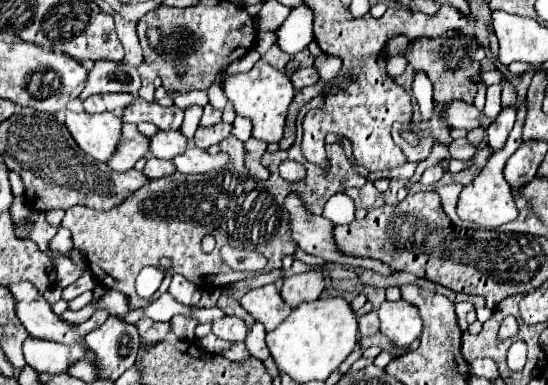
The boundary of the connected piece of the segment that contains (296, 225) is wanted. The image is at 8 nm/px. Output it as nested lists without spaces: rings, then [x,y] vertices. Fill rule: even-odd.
[[[289,193],[285,197],[285,209],[289,211],[289,225],[291,225],[291,237],[299,243],[299,247],[309,253],[317,255],[325,261],[337,261],[345,265],[361,265],[365,269],[373,269],[381,275],[393,273],[389,267],[385,267],[379,261],[373,259],[357,259],[347,257],[335,249],[333,243],[333,223],[329,219],[321,219],[321,215],[311,215],[311,211],[303,205],[301,197],[297,193]]]

